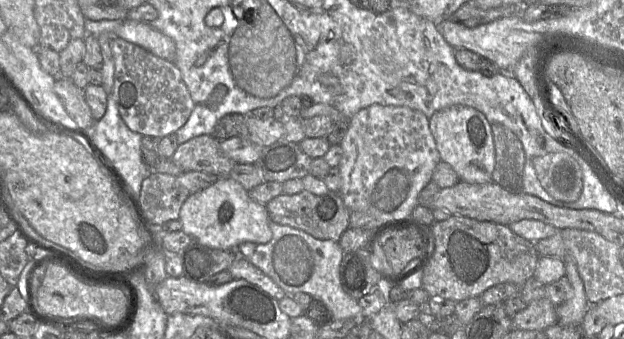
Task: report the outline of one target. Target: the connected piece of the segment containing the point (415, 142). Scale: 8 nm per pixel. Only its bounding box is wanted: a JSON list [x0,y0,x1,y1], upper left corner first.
[338,104,441,224]

